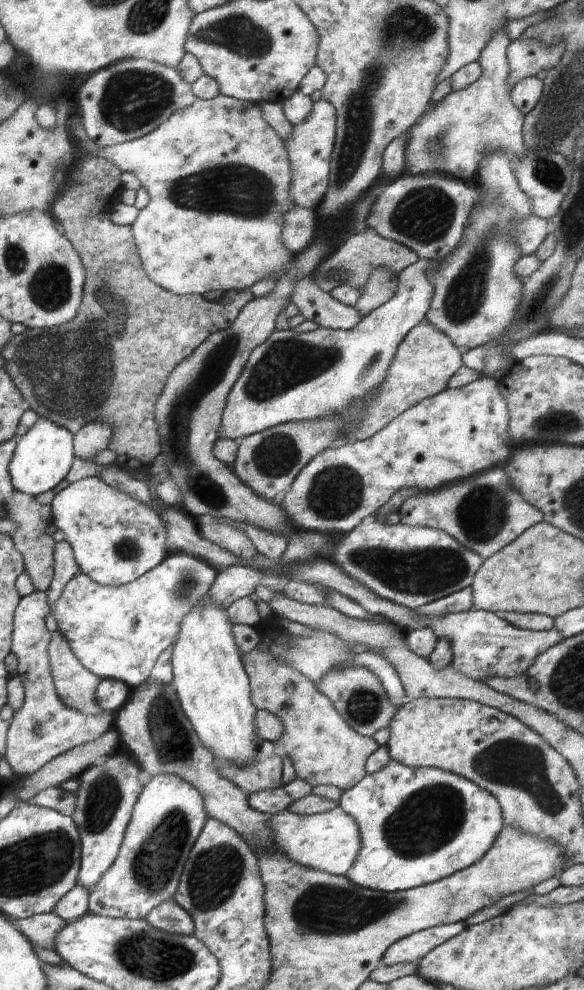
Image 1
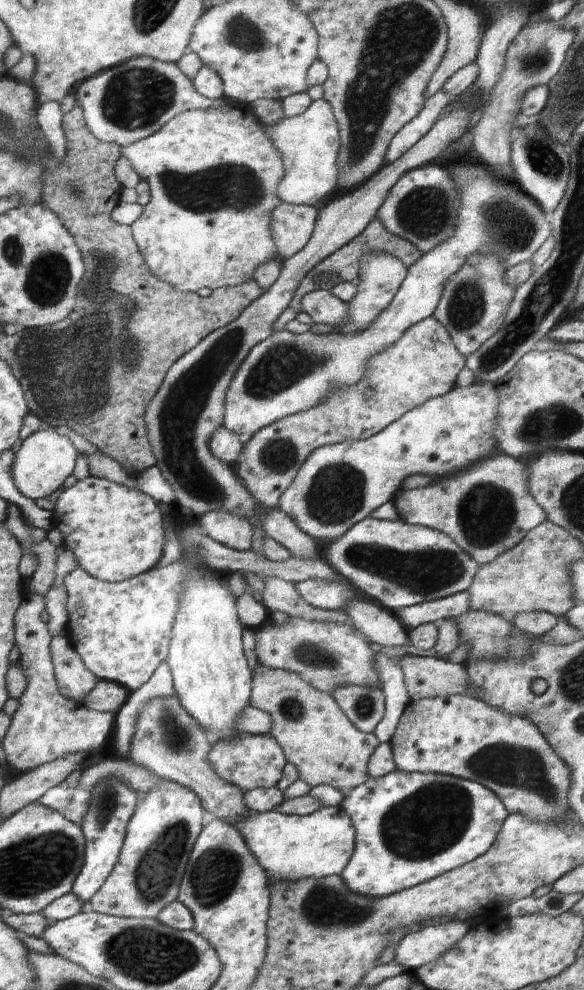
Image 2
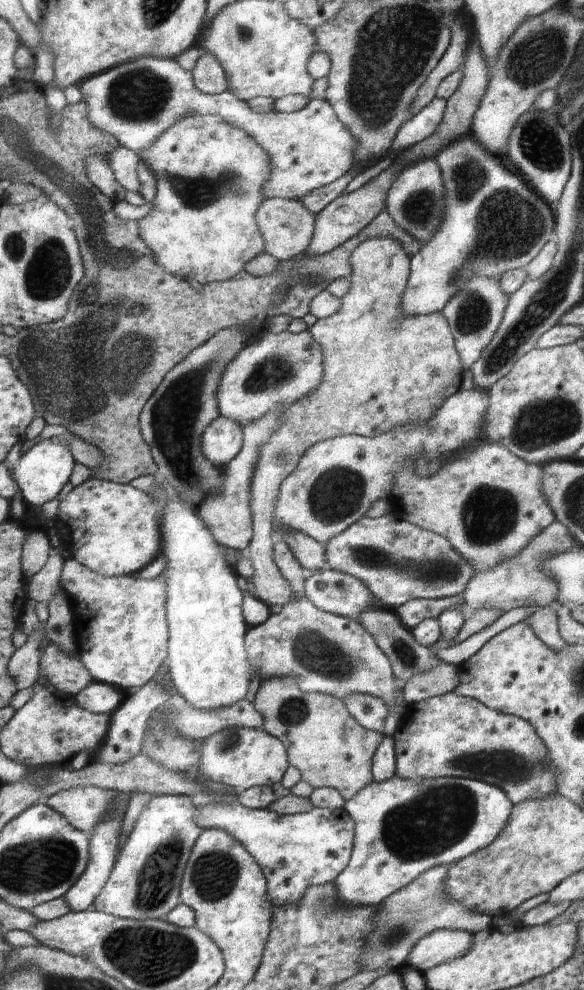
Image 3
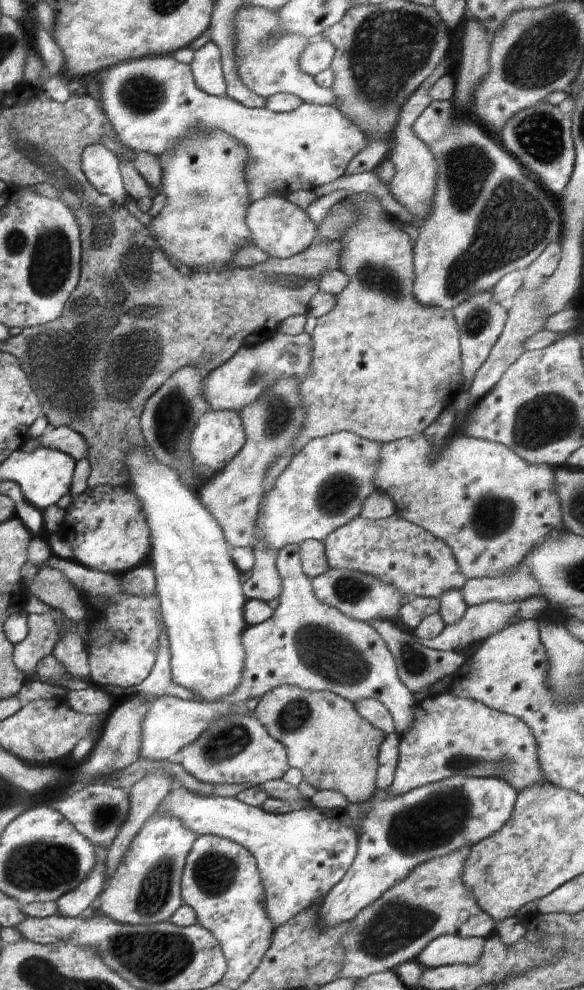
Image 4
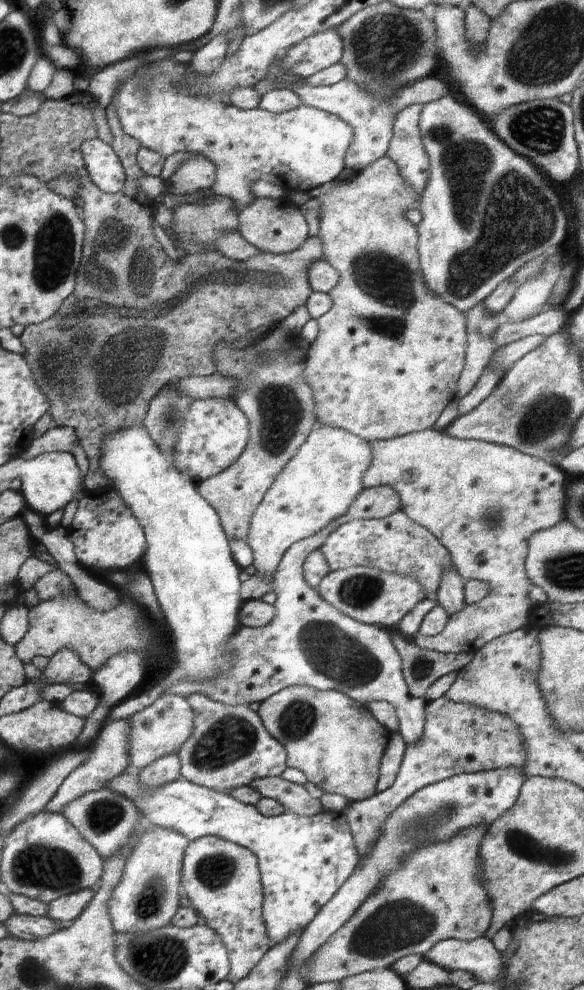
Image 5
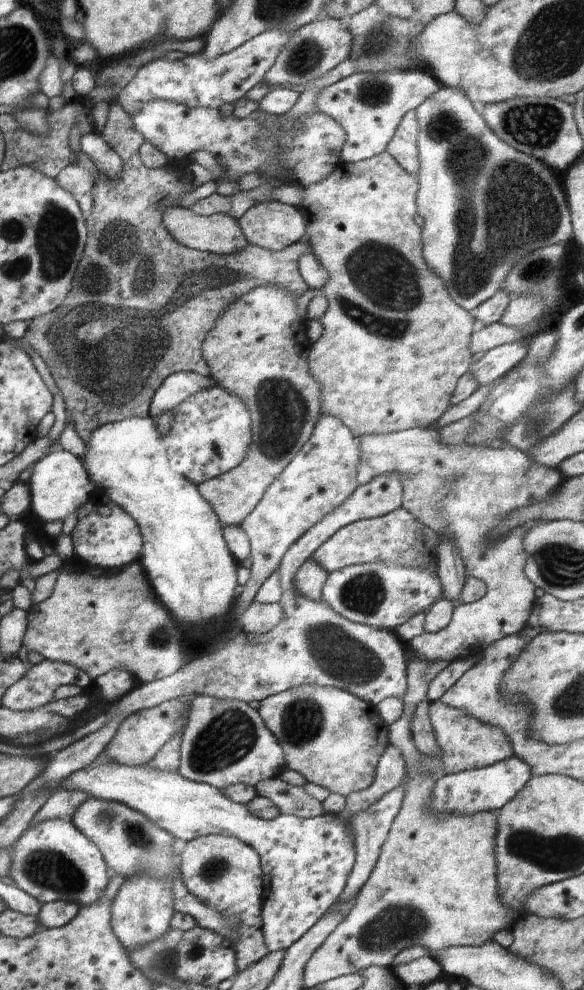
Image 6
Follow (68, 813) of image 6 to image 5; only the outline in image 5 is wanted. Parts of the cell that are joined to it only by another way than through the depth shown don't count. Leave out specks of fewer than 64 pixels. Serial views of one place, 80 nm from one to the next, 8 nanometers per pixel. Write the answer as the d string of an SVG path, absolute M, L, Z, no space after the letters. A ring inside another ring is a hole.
M120 718L120 720L112 720L110 724L105 724L99 731L97 739L92 746L92 752L88 754L90 758L86 758L84 764L80 764L80 768L76 768L63 785L56 792L56 795L48 802L44 812L61 813L64 808L70 806L80 796L96 790L101 790L110 780L114 780L114 776L120 776L124 770L131 769L130 756L128 756L128 740L130 740L130 724L128 718Z

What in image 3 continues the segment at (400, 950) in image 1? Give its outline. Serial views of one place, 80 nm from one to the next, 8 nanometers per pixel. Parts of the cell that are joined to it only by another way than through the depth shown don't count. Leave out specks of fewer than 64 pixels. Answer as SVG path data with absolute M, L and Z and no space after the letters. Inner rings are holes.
M438 929L415 942L406 966L419 972L464 954L472 944L472 934L461 930Z

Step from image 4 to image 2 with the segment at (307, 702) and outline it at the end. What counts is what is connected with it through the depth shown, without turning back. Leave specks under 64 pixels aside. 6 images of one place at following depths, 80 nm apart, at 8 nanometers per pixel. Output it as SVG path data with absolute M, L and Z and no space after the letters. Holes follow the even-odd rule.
M260 664L253 671L255 678L251 706L266 711L271 716L269 735L279 741L287 762L296 767L299 778L312 787L318 785L333 786L340 790L344 796L354 787L364 783L368 778L368 761L380 743L376 736L372 733L360 732L348 720L330 693L314 688L298 674Z

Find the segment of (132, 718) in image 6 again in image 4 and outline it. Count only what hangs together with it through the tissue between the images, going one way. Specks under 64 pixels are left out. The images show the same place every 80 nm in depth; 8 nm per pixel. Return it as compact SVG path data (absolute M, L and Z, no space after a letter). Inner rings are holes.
M164 695L156 698L148 708L147 716L142 720L143 731L140 732L140 757L146 758L148 762L169 762L175 759L176 754L182 747L194 742L204 728L208 728L214 720L220 720L228 714L253 714L247 708L245 702L240 704L228 704L228 702L215 701L212 703L192 702Z

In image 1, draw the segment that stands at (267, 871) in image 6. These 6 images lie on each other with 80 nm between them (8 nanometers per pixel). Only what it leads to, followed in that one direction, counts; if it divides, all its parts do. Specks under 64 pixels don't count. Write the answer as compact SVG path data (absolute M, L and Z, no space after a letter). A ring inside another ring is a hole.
M339 804L329 811L313 815L301 815L288 810L282 811L269 816L269 825L275 834L277 851L284 851L285 855L288 855L293 861L311 869L345 876L360 852L361 836L357 822Z

